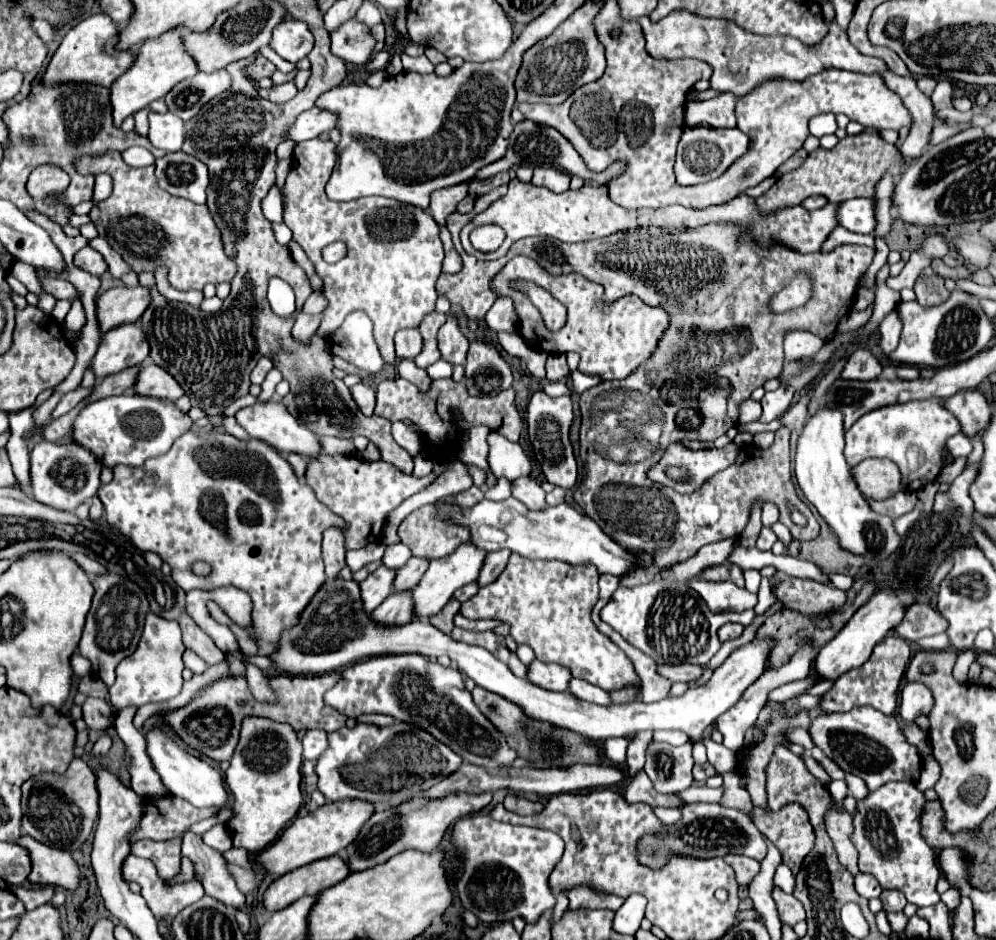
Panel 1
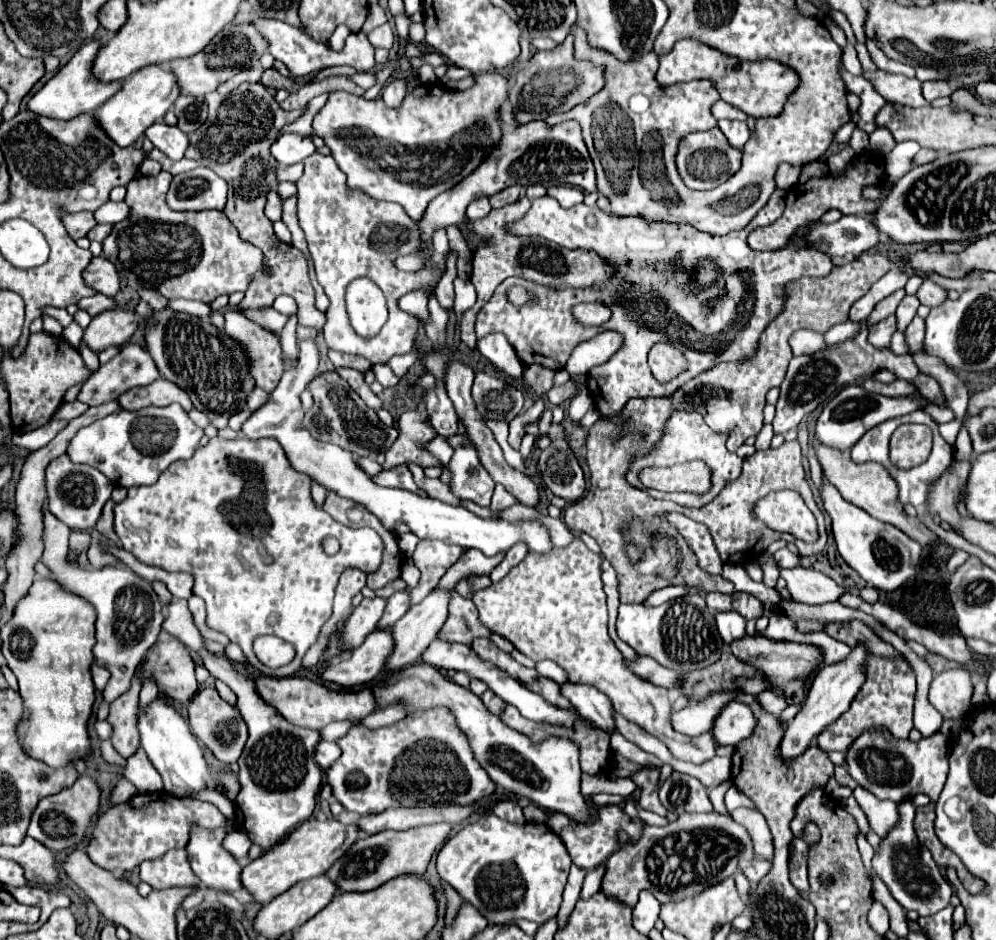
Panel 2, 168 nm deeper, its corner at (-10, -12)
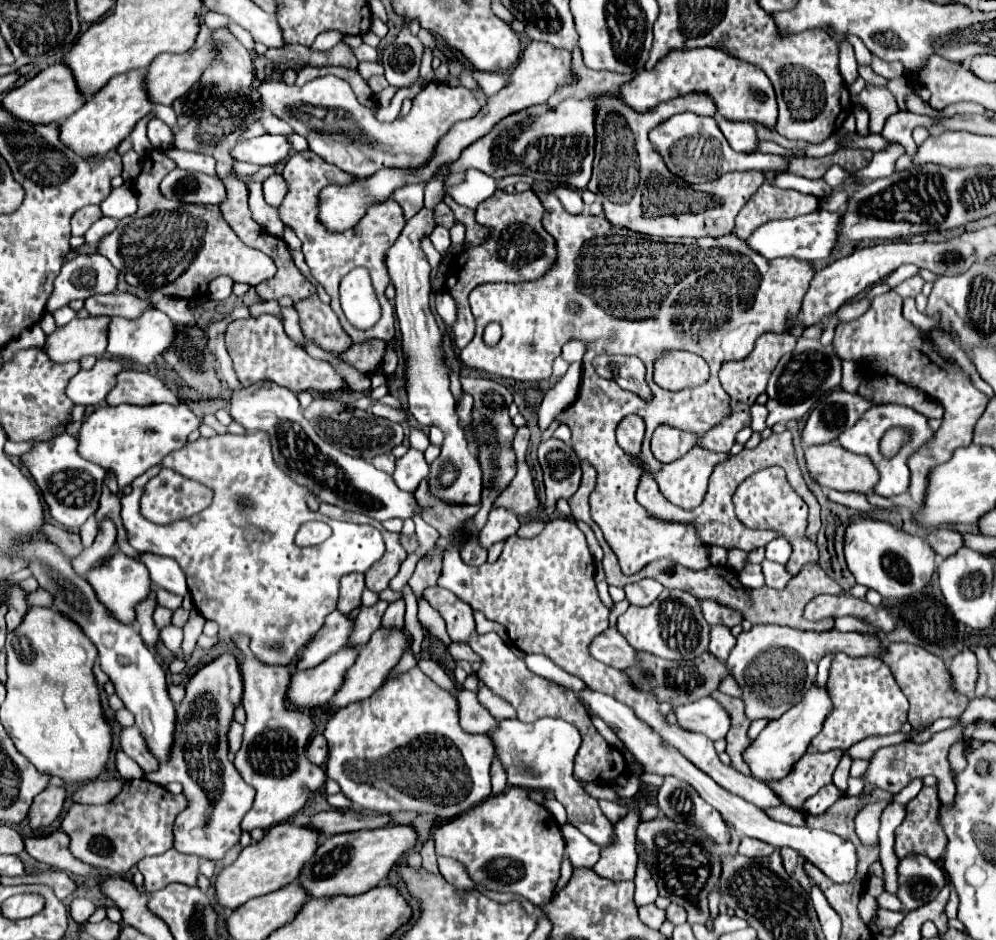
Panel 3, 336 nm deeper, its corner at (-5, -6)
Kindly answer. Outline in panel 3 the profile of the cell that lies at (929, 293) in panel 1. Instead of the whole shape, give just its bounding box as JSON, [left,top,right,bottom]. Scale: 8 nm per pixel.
[895,276,925,298]

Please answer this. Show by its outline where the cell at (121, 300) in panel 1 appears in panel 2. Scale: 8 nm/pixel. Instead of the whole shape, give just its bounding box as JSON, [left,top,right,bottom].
[82,308,138,352]

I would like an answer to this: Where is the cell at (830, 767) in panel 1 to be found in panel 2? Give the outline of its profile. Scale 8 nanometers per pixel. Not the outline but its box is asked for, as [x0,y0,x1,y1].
[834,766,858,790]

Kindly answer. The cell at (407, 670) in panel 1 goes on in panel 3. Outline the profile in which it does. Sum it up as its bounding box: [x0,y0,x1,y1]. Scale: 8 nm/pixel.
[487,718,613,846]

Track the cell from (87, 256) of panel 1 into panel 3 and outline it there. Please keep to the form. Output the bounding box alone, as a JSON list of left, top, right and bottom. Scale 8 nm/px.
[47,254,117,312]

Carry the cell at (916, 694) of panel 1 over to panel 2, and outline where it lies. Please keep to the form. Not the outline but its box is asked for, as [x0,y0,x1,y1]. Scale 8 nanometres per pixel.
[930,668,972,718]

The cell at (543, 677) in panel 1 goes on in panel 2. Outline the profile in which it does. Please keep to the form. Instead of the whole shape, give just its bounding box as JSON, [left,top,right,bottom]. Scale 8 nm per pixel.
[562,684,616,732]

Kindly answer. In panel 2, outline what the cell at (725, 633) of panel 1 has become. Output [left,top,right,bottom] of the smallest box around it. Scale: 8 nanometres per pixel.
[730,634,824,704]

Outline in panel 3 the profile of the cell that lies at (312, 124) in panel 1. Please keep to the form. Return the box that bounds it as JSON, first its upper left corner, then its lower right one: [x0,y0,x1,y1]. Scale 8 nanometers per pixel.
[231,134,291,166]

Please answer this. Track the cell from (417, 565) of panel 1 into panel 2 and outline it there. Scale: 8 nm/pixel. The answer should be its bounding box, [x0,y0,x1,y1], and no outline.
[378,590,410,630]

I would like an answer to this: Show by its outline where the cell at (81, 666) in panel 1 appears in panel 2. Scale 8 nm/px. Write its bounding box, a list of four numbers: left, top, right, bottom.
[92,664,110,690]

